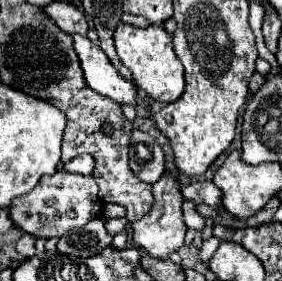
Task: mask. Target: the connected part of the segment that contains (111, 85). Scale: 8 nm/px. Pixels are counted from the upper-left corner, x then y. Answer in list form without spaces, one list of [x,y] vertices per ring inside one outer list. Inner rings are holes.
[[[74,35],[74,49],[80,57],[84,79],[88,87],[92,87],[96,93],[110,97],[118,105],[132,105],[138,103],[138,91],[132,81],[124,79],[116,67],[110,63],[110,59],[104,55],[104,51],[92,43],[88,37]]]

